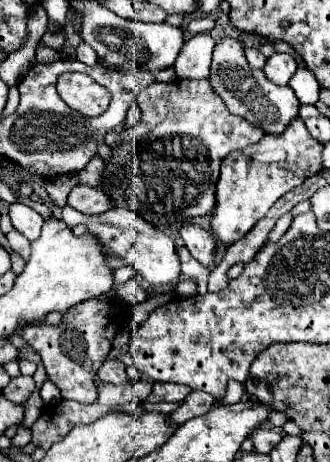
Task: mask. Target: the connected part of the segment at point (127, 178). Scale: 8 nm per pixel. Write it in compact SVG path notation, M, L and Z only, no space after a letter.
M172 80L166 84L154 82L138 94L138 106L142 110L140 122L120 134L120 142L112 148L112 160L102 174L102 188L112 196L116 206L130 208L144 216L154 226L170 226L174 220L188 222L196 216L212 214L214 190L220 172L220 162L226 154L242 150L246 144L258 142L264 134L250 122L232 116L222 98L212 92L208 80Z

